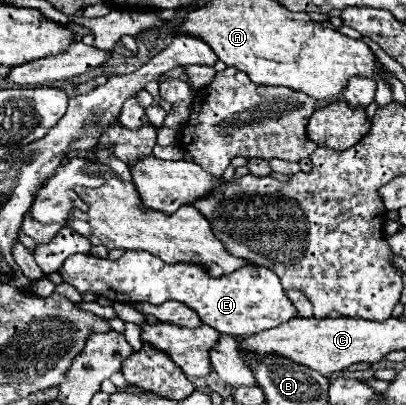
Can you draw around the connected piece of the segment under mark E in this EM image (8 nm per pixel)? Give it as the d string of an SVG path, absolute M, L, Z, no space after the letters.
M129 250L117 260L97 258L91 254L73 254L61 266L61 276L65 282L75 286L81 294L99 294L113 302L149 302L163 304L167 300L177 300L193 308L203 324L215 328L221 334L231 334L235 338L247 338L251 334L275 328L289 318L297 316L291 306L277 274L265 266L247 264L233 274L221 278L209 276L209 272L195 262L175 262L167 264L149 252Z

